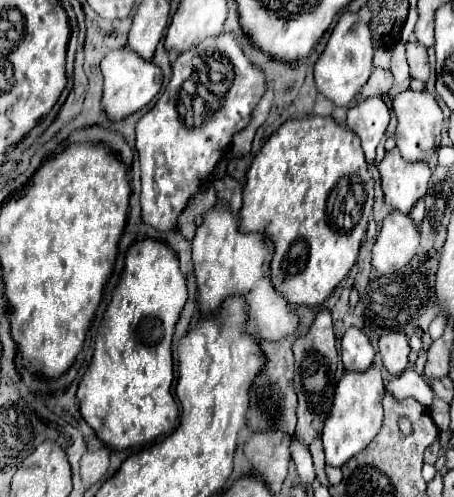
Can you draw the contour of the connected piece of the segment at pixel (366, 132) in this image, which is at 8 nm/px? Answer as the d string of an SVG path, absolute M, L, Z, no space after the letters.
M367 97L357 105L349 107L345 125L359 135L361 147L365 151L365 159L367 163L373 163L375 149L389 125L387 105L381 101L381 97Z

